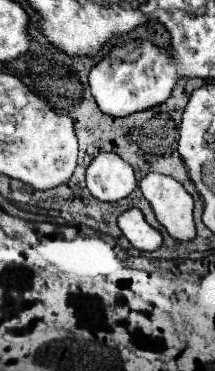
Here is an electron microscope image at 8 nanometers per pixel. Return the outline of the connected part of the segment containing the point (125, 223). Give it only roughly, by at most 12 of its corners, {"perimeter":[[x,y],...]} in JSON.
{"perimeter":[[138,209],[118,215],[124,237],[140,251],[154,251],[162,235]]}

